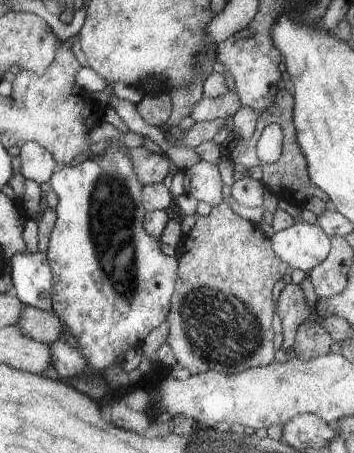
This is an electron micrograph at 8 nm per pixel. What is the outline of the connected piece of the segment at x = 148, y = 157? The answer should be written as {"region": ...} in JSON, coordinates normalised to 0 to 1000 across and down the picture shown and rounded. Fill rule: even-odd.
{"region":[[[407,325],[356,329],[367,351],[379,355],[379,377],[407,408],[452,408],[463,391],[480,382],[480,351],[469,342],[441,342]]]}

